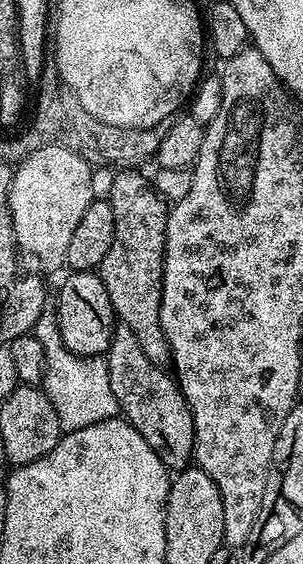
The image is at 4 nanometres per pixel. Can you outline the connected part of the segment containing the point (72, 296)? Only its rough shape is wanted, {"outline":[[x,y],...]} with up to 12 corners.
{"outline":[[96,271],[68,273],[54,314],[66,349],[107,356],[118,320]]}

